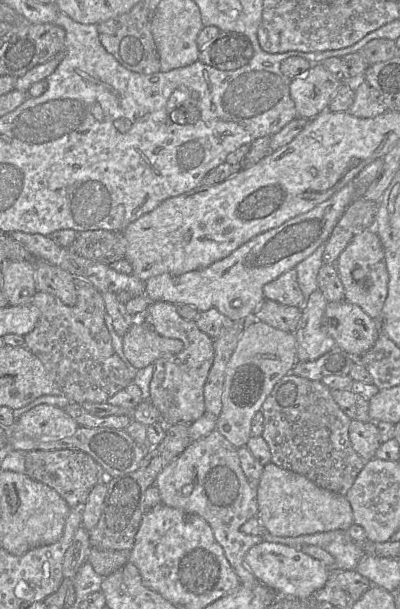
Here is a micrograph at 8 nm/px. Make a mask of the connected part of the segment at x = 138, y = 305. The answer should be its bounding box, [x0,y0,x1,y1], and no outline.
[125,181,355,320]

